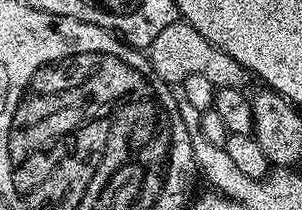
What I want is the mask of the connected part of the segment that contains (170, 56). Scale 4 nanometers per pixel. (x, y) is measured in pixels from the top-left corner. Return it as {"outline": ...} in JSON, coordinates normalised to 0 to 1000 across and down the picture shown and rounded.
{"outline":[[[589,100],[553,119],[553,138],[540,138],[526,157],[526,176],[513,176],[513,195],[500,195],[500,214],[487,229],[493,300],[513,329],[513,348],[540,390],[563,405],[593,405],[619,367],[632,367],[632,348],[662,348],[672,367],[685,367],[685,386],[699,386],[705,414],[781,414],[808,419],[811,390],[831,376],[821,329],[805,310],[791,310],[791,290],[778,290],[778,271],[765,271],[752,252],[738,252],[738,233],[725,233],[699,195],[685,195],[685,176],[672,176],[672,157],[659,157],[659,138],[646,138],[629,110]]]}

